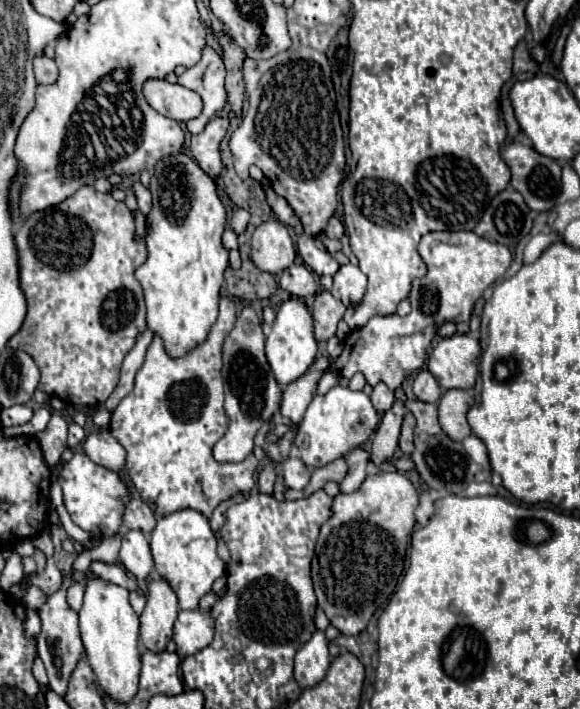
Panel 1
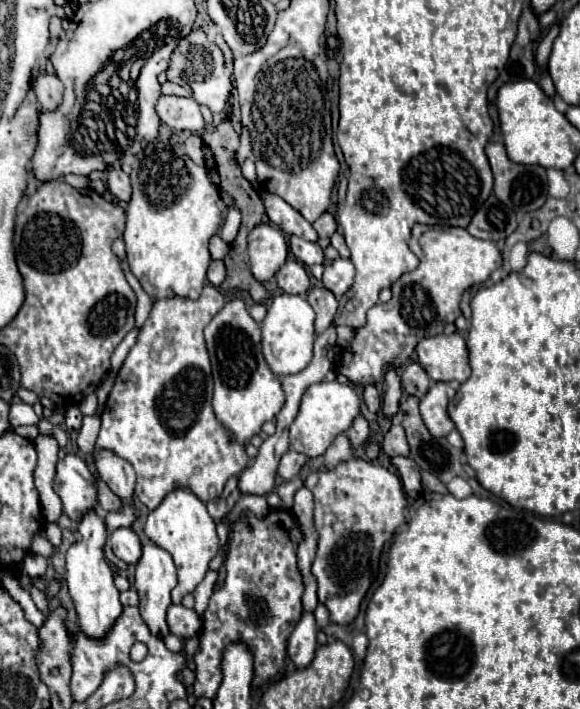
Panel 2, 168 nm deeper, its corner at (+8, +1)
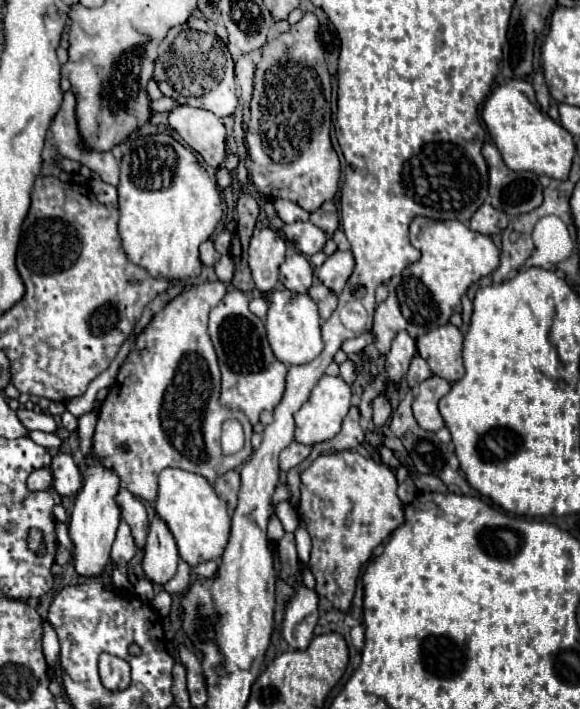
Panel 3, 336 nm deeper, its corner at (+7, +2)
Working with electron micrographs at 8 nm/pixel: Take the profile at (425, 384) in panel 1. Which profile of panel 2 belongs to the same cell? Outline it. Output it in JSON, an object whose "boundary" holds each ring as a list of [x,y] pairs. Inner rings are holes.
{"boundary":[[[412,362],[412,364],[408,364],[404,368],[404,372],[402,372],[402,388],[408,394],[422,398],[428,392],[430,384],[432,384],[432,380],[428,378],[426,370],[418,362]]]}

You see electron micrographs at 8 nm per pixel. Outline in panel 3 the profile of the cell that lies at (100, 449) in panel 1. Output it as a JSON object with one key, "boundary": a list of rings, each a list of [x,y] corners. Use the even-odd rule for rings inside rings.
{"boundary":[[[127,487],[119,489],[119,495],[115,495],[115,501],[119,503],[123,521],[131,527],[135,543],[139,547],[143,547],[145,537],[147,537],[147,529],[149,529],[149,519],[147,519],[145,505],[135,495],[131,495],[131,491],[127,491]]]}

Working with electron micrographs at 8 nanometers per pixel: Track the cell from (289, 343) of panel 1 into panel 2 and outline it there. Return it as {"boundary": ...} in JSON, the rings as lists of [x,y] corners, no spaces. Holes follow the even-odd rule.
{"boundary":[[[280,294],[272,300],[268,314],[262,322],[262,352],[270,370],[278,376],[302,372],[312,360],[312,346],[314,346],[314,310],[302,296]]]}

